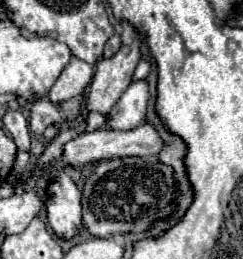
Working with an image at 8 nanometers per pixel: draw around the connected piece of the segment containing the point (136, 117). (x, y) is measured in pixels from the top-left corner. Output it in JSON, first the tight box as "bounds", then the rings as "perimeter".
{"bounds":[108,80,150,130],"perimeter":[[[134,80],[120,100],[108,112],[108,124],[114,130],[130,130],[144,122],[150,92],[146,80]]]}

